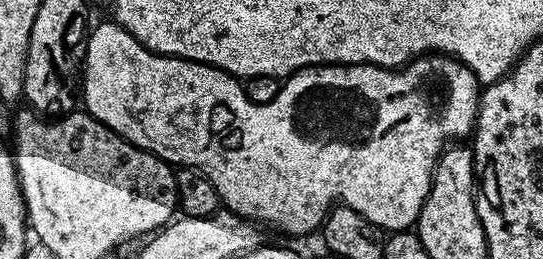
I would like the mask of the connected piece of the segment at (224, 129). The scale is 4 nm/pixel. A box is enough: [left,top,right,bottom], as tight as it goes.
[83,22,479,236]

